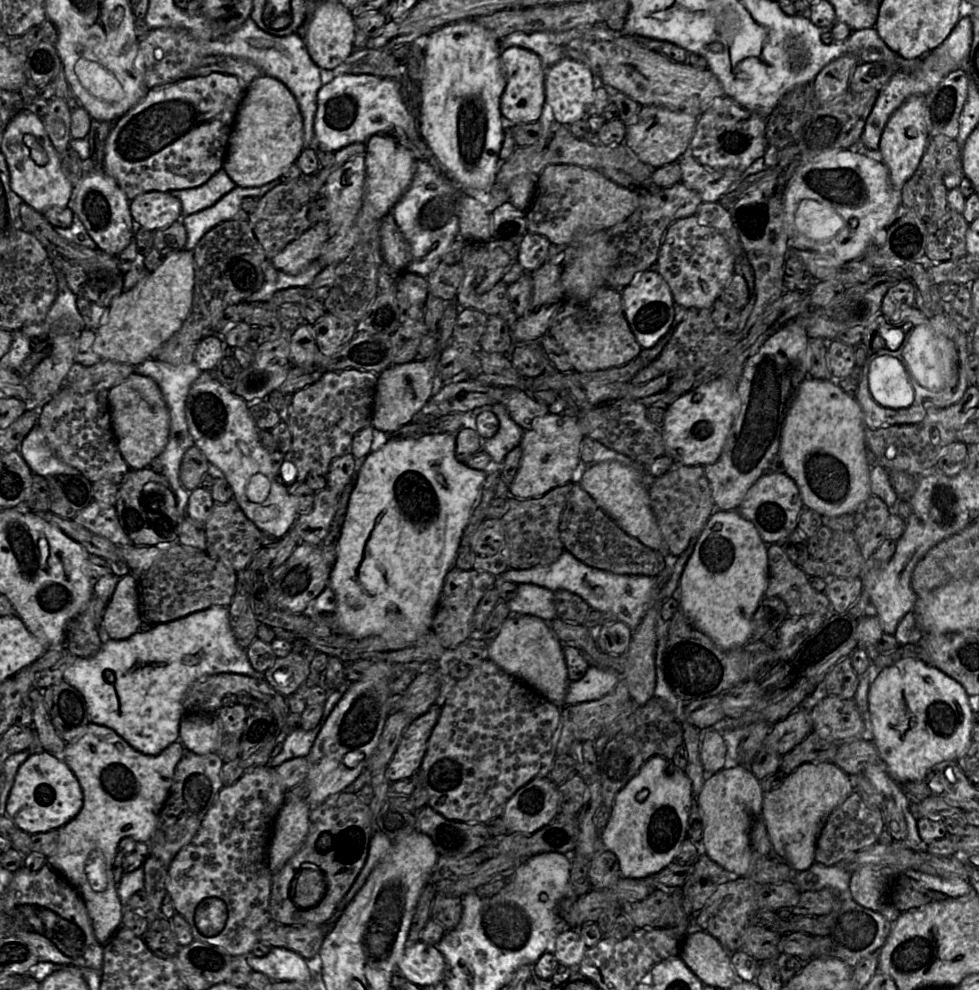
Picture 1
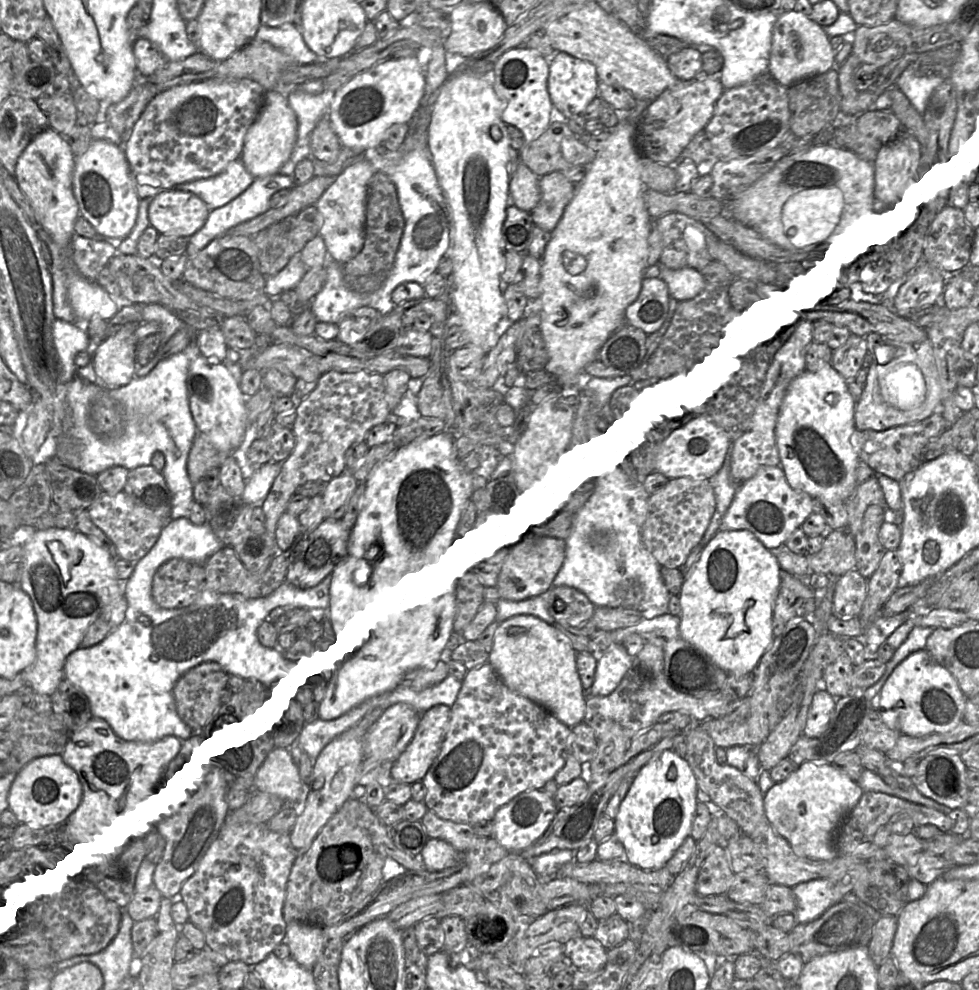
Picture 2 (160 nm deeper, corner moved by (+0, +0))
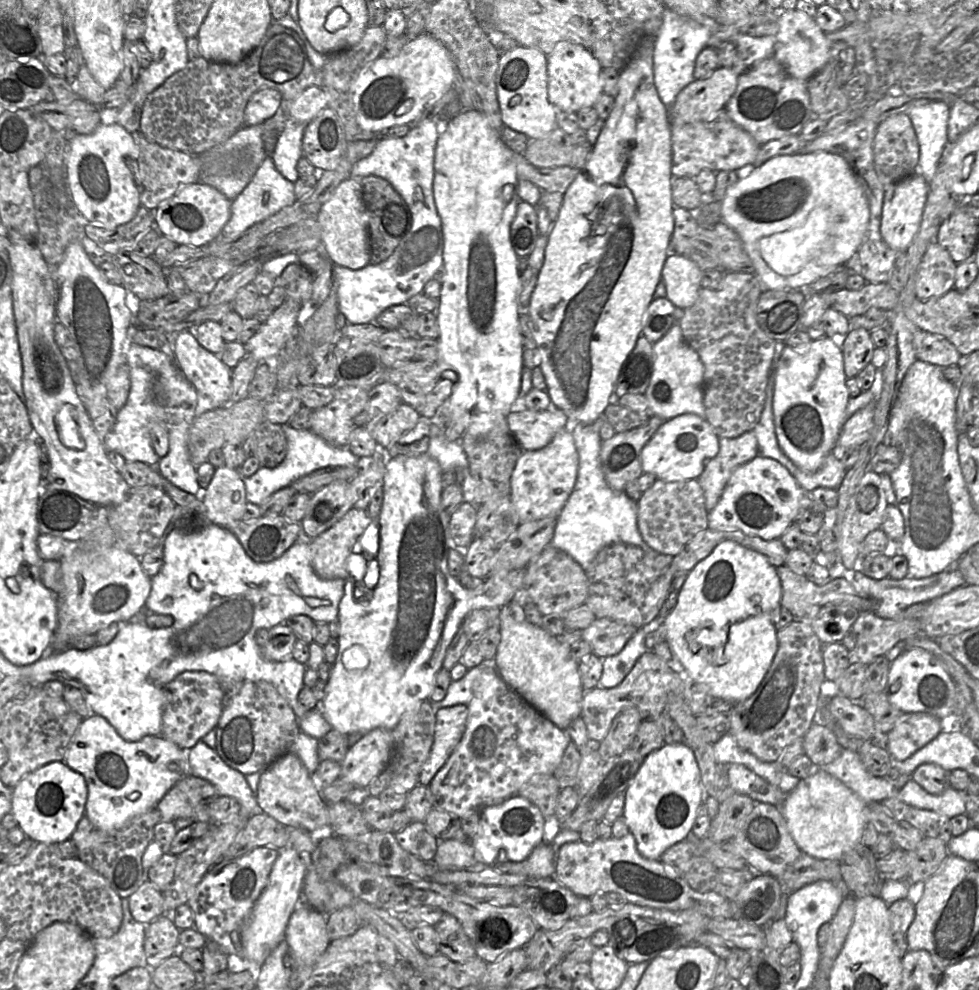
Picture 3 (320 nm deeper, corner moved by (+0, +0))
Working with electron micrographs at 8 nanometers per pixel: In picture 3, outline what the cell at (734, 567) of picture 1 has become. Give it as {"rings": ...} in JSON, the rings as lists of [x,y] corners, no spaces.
{"rings":[[[723,540],[688,573],[675,608],[658,628],[647,634],[645,646],[651,650],[657,643],[667,641],[686,678],[706,684],[714,696],[736,704],[757,690],[777,652],[775,616],[781,597],[782,586],[776,567],[763,554],[733,540]]]}

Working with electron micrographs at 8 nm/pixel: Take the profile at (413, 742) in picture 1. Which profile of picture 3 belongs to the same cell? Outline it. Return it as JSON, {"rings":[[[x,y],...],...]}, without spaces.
{"rings":[[[467,705],[448,706],[436,711],[434,742],[420,771],[420,785],[430,784],[457,747],[465,730],[467,716]]]}

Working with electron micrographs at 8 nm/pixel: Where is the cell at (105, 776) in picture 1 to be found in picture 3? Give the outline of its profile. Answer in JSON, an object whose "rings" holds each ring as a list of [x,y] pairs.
{"rings":[[[91,714],[80,724],[67,749],[64,763],[86,780],[85,817],[96,828],[113,832],[156,807],[179,780],[190,775],[188,750],[161,735],[145,736],[137,742],[125,741],[107,719]]]}

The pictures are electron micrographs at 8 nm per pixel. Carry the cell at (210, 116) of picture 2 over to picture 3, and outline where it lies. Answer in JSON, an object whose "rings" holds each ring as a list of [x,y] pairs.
{"rings":[[[263,88],[249,99],[245,113],[244,126],[255,126],[264,123],[275,115],[283,103],[283,96],[274,88]]]}

